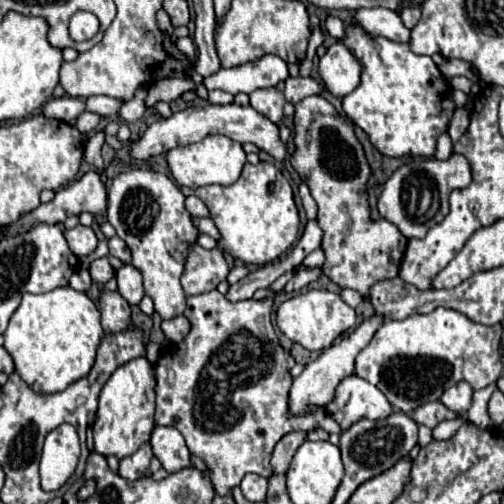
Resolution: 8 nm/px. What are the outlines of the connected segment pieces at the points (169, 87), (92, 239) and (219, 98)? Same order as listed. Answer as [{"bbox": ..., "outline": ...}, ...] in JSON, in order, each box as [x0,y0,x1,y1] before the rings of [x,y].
[{"bbox":[146,78,196,108],"outline":[[[164,78],[150,86],[146,106],[152,108],[158,100],[164,100],[164,102],[176,100],[182,96],[182,92],[192,92],[192,90],[196,90],[196,84],[190,78]]]},{"bbox":[64,226,98,258],"outline":[[[76,226],[72,230],[64,230],[64,236],[68,240],[68,246],[70,250],[80,258],[80,256],[88,256],[96,250],[98,246],[98,238],[94,234],[92,228],[86,228],[86,226]]]},{"bbox":[208,90,234,104],"outline":[[[222,90],[208,92],[208,102],[210,104],[230,104],[232,100],[234,100],[234,96],[228,94],[228,92],[222,92]]]}]

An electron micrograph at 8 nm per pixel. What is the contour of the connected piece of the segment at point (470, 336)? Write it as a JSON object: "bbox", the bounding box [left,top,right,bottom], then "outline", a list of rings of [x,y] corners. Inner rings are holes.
{"bbox":[354,308,502,414],"outline":[[[436,308],[430,314],[414,314],[406,320],[386,320],[370,344],[356,356],[354,374],[368,380],[376,388],[380,388],[388,402],[406,414],[416,410],[426,402],[434,402],[442,396],[442,392],[454,386],[460,380],[466,380],[474,390],[486,388],[498,380],[502,374],[500,362],[500,340],[502,340],[502,326],[484,326],[468,320],[464,314],[448,308]]]}

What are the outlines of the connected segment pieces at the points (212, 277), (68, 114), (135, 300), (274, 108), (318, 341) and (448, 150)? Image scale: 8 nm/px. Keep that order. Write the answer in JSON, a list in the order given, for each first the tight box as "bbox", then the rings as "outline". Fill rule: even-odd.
[{"bbox":[180,244,230,296],"outline":[[[190,244],[180,282],[186,296],[194,296],[214,290],[222,280],[226,280],[228,270],[230,264],[220,248],[204,250],[198,244]]]},{"bbox":[44,96,86,122],"outline":[[[62,96],[62,98],[50,98],[44,106],[44,114],[56,120],[70,122],[72,118],[80,116],[86,108],[86,102],[82,98],[72,98],[72,96]]]},{"bbox":[116,264,144,306],"outline":[[[132,264],[122,266],[120,270],[116,270],[116,280],[118,280],[120,296],[132,306],[140,304],[144,296],[144,288],[142,288],[142,274],[138,272],[138,268],[134,268]]]},{"bbox":[250,88,286,126],"outline":[[[262,88],[262,90],[254,90],[250,94],[250,106],[256,112],[262,112],[262,116],[266,116],[270,122],[274,122],[278,126],[284,118],[284,114],[282,114],[284,104],[286,104],[286,98],[276,88]]]},{"bbox":[276,290,356,350],"outline":[[[306,290],[302,294],[292,296],[290,300],[284,300],[276,310],[276,324],[280,332],[304,346],[306,350],[324,350],[328,348],[338,336],[342,336],[346,330],[356,326],[356,314],[354,308],[350,308],[338,294],[328,290]]]},{"bbox":[436,134,452,160],"outline":[[[442,134],[438,138],[438,148],[436,148],[436,158],[438,160],[448,160],[452,156],[452,140],[448,134]]]}]

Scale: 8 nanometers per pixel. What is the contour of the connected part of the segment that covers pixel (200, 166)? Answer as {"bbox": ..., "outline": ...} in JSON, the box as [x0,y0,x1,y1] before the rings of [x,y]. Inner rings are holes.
{"bbox":[166,138,246,188],"outline":[[[206,138],[188,144],[182,148],[174,148],[166,154],[170,172],[180,186],[190,186],[190,188],[200,188],[208,184],[220,184],[220,186],[230,186],[234,180],[238,180],[244,164],[246,164],[246,152],[206,152]]]}

